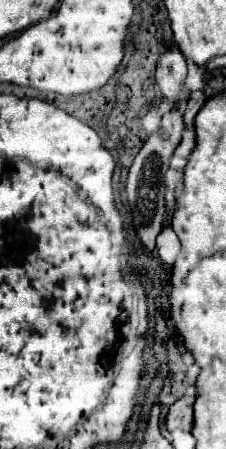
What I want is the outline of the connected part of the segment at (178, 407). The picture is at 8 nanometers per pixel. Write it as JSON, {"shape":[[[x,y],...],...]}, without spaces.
{"shape":[[[188,393],[170,405],[168,415],[166,415],[166,429],[170,433],[174,429],[190,431],[190,427],[192,427],[192,403],[194,403],[194,395]]]}

